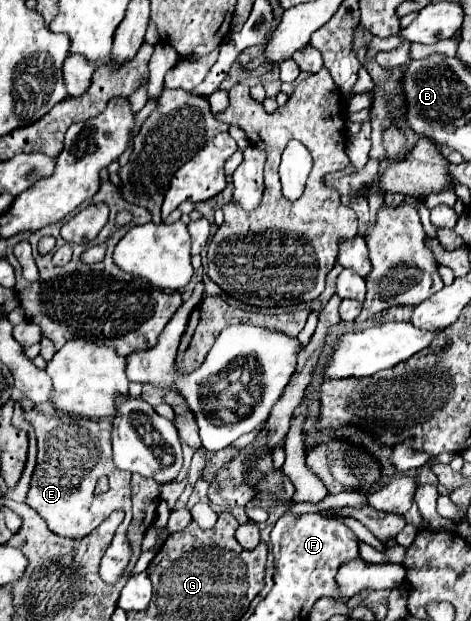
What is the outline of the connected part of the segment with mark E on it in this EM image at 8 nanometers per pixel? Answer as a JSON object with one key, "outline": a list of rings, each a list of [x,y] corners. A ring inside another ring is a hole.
{"outline":[[[37,410],[23,412],[23,418],[35,428],[37,436],[37,464],[31,476],[27,506],[33,508],[45,522],[53,534],[65,538],[83,538],[91,534],[99,522],[103,522],[113,510],[121,508],[125,513],[124,520],[117,528],[113,542],[103,554],[100,563],[100,577],[115,584],[123,574],[131,548],[127,540],[127,528],[131,522],[131,472],[117,470],[111,456],[111,426],[107,420],[89,420],[81,416],[47,416]],[[101,476],[109,478],[109,492],[95,496],[95,484]]]}

